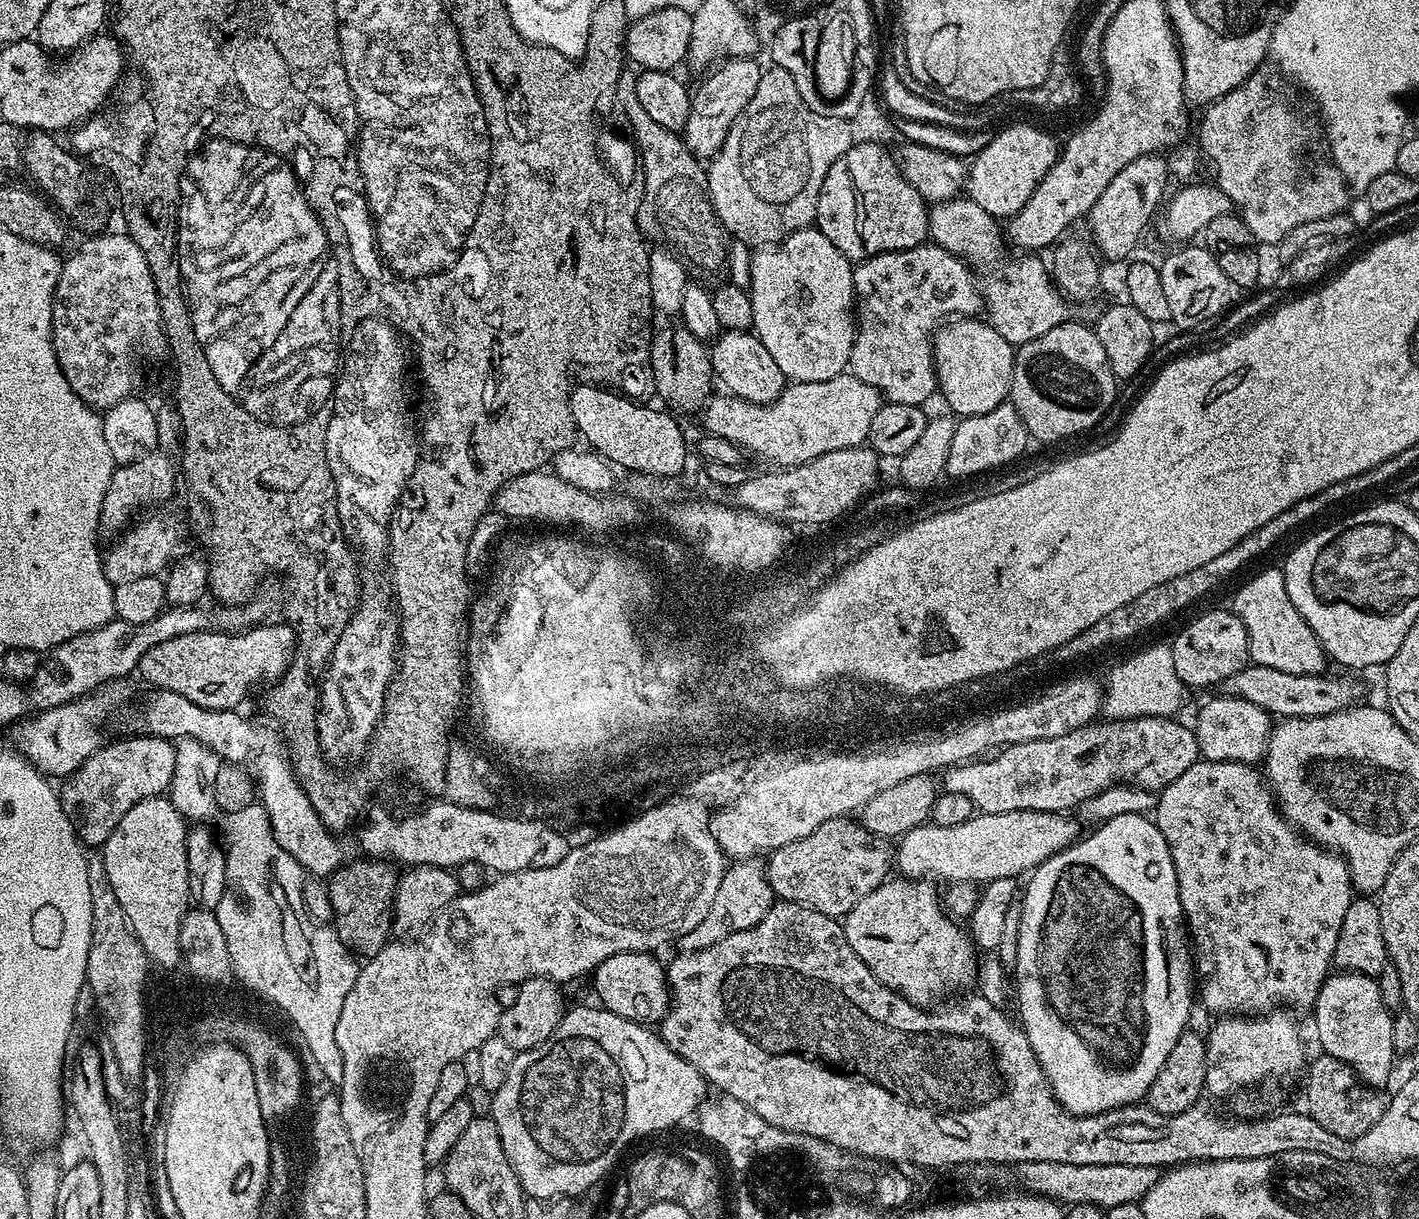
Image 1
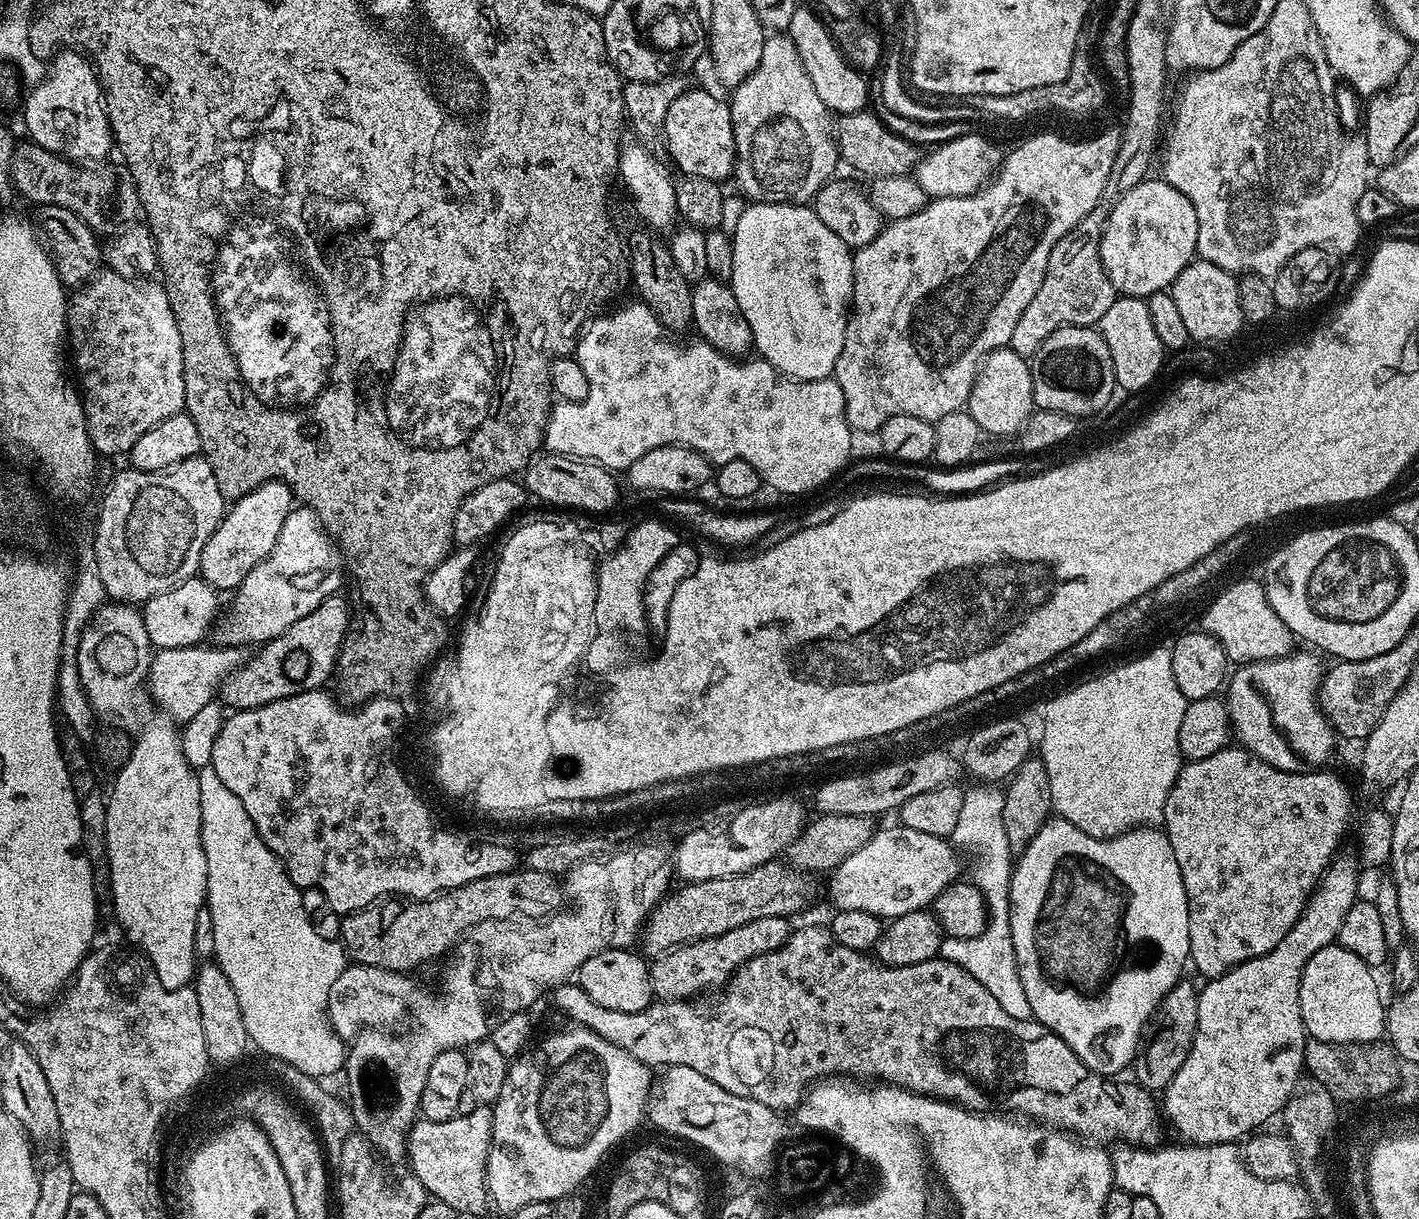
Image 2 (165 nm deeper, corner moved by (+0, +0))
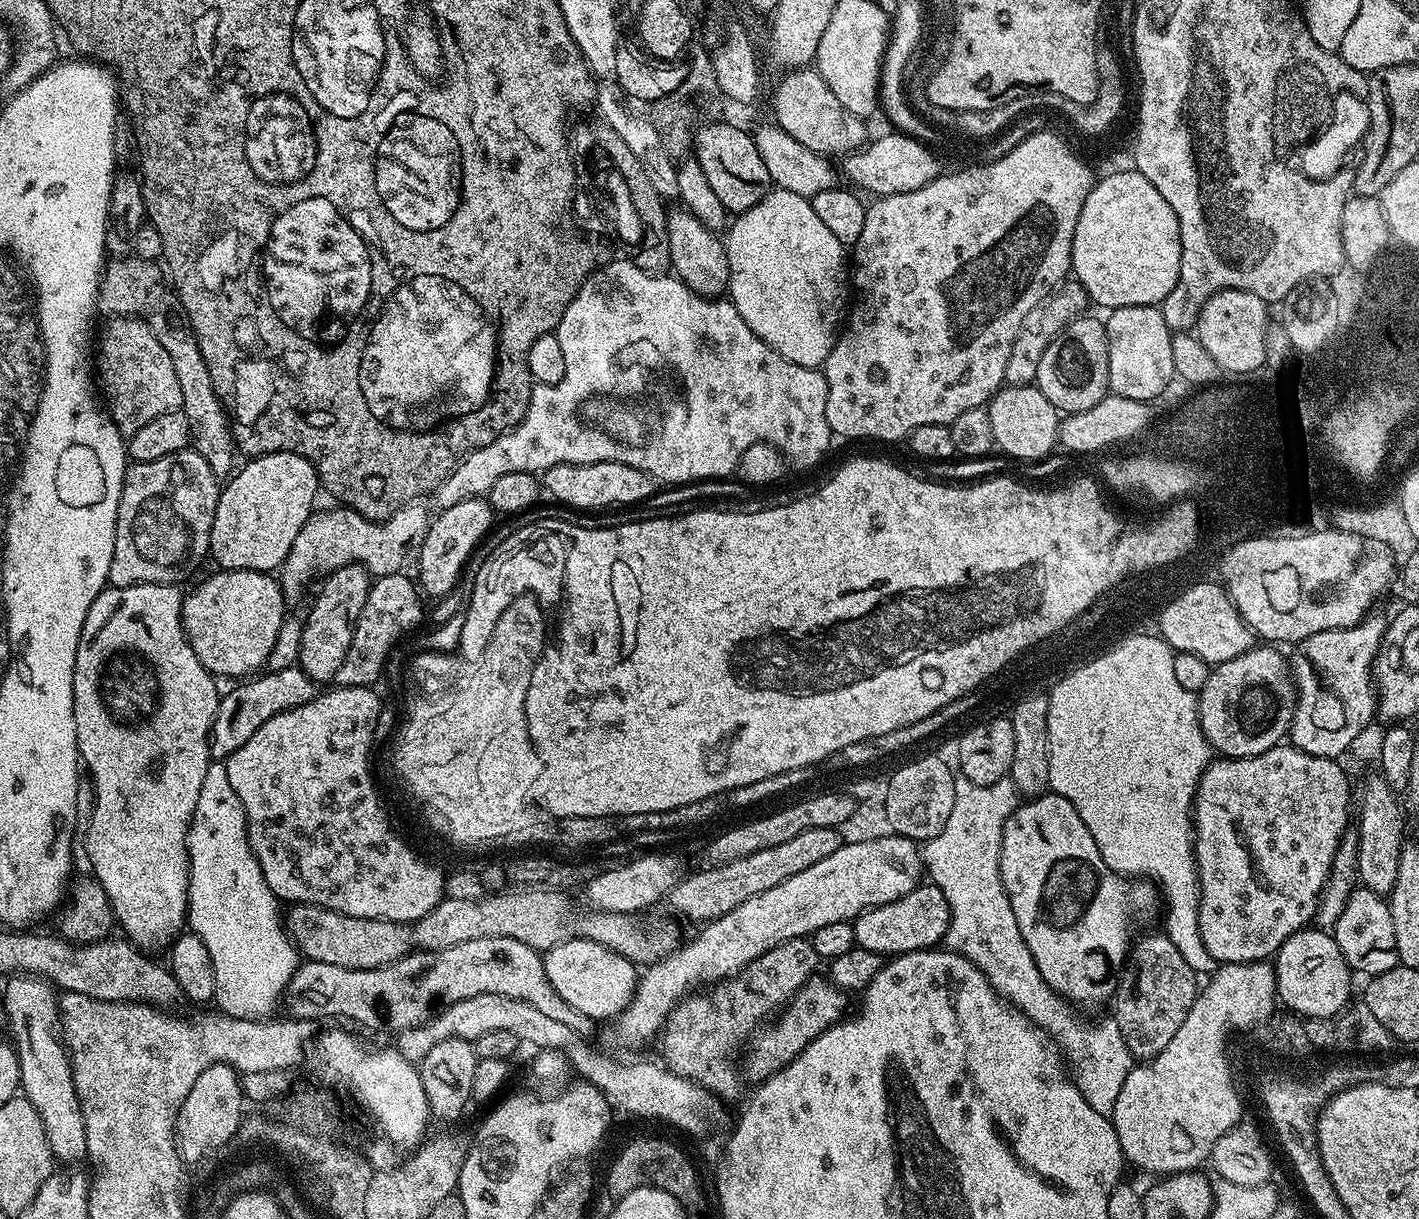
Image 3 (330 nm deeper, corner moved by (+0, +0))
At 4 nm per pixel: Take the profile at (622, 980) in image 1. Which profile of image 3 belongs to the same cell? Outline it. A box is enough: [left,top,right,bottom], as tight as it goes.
[543,940,637,1022]

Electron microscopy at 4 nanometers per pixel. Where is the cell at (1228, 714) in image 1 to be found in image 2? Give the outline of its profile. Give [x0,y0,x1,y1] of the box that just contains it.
[1226,650,1338,772]

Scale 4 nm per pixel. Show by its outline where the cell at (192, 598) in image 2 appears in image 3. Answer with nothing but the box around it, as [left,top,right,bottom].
[182,570,286,678]

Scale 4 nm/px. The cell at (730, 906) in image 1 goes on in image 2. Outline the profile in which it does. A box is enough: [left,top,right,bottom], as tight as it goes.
[648,916,790,1001]

